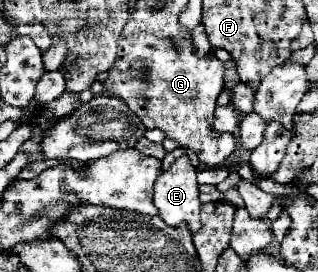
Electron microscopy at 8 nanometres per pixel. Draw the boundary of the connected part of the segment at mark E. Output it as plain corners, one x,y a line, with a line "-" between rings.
181,156
169,170
159,174
153,202
167,226
179,226
185,222
191,232
197,232
201,228
201,202
197,196
197,168
189,162
187,156

